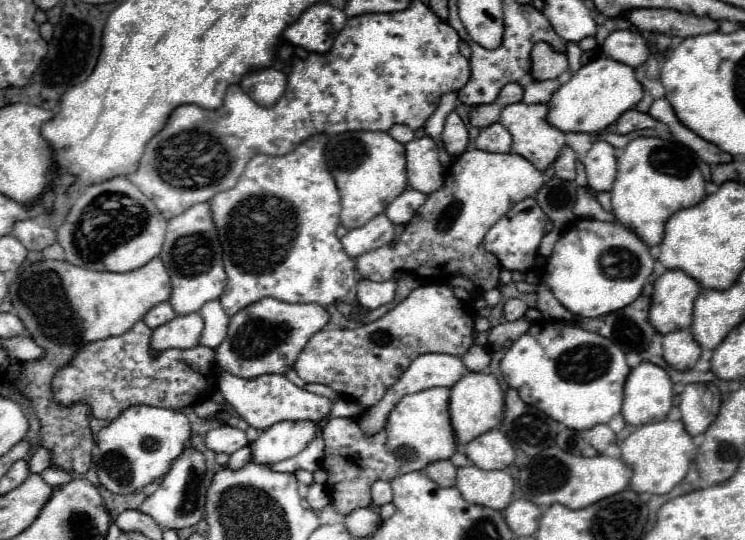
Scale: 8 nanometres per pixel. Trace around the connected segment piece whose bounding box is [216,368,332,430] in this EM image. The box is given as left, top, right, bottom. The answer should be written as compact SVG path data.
M216 368L216 384L224 400L256 430L266 430L272 424L278 424L284 420L318 422L330 414L330 406L332 406L328 398L312 394L304 388L298 388L286 376L280 376L280 374L262 374L262 376L246 380L246 378L240 378L226 370Z

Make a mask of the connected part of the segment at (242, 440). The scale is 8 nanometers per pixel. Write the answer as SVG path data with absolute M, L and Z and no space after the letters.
M222 424L206 434L206 446L214 452L232 454L246 444L248 444L248 438L246 438L244 430L238 430L238 428L228 426L228 424Z

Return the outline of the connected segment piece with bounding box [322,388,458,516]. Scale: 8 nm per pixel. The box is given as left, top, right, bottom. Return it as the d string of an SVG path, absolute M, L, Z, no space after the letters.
M428 388L410 396L404 396L398 406L390 412L388 422L382 432L374 436L366 436L356 420L352 418L330 418L330 422L324 428L324 458L322 458L322 468L328 472L328 488L332 492L332 508L346 516L356 508L370 506L370 486L376 480L392 480L394 476L402 476L406 472L422 470L426 464L436 462L436 460L446 460L458 450L458 442L454 438L454 430L450 424L450 410L448 410L448 398L450 398L450 388Z

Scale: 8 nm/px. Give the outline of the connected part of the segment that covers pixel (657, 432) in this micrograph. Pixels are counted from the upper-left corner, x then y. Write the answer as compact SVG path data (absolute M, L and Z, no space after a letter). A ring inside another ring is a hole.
M662 420L654 424L644 424L636 428L622 442L622 460L634 468L634 476L630 480L630 488L634 492L648 494L668 494L676 484L684 480L690 468L690 454L694 454L692 436L686 432L682 420Z

